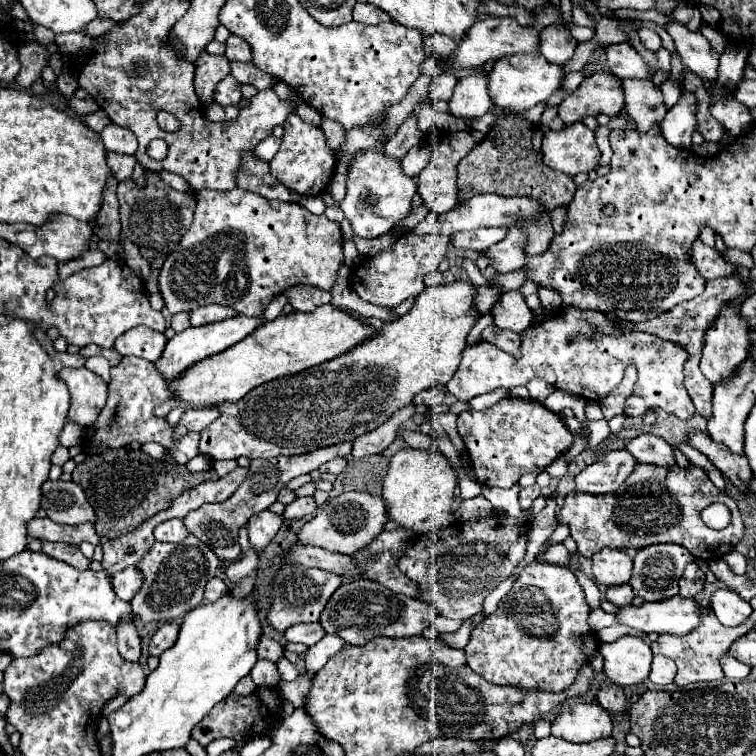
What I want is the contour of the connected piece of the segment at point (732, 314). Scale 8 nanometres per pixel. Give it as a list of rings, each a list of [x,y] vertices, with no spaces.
[[[737,299],[737,303],[729,303],[729,307],[721,311],[721,315],[717,317],[717,323],[713,323],[713,327],[705,335],[701,371],[713,385],[723,383],[725,379],[731,379],[737,373],[737,369],[745,363],[745,359],[749,357],[749,347],[751,347],[749,331],[745,331],[745,319],[737,315],[737,307],[741,305],[741,301],[743,299]]]

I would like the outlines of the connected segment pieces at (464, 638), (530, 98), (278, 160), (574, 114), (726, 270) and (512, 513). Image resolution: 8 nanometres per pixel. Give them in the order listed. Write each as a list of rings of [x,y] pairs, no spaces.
[[[477,613],[477,615],[473,615],[471,619],[467,619],[455,633],[439,635],[439,639],[441,639],[445,645],[453,647],[453,649],[463,649],[463,647],[469,643],[469,635],[471,635],[473,627],[477,627],[481,621],[483,621],[483,613]]]
[[[511,55],[497,59],[489,71],[487,91],[495,107],[511,111],[527,111],[537,103],[543,103],[557,87],[563,75],[563,67],[549,63],[543,55]]]
[[[291,113],[283,123],[283,127],[285,127],[285,135],[281,139],[281,147],[275,159],[269,163],[271,173],[285,187],[289,187],[299,195],[319,195],[319,191],[323,191],[329,185],[335,171],[335,159],[325,145],[323,131],[319,127],[305,123],[297,113]]]
[[[597,71],[561,101],[559,117],[565,125],[581,121],[581,117],[585,115],[607,113],[609,117],[613,117],[621,113],[623,101],[621,81],[607,71]]]
[[[697,241],[693,245],[693,263],[701,271],[705,281],[727,277],[727,275],[733,275],[737,271],[737,265],[729,263],[717,249],[707,247],[701,241]]]
[[[519,485],[511,487],[511,489],[491,489],[491,487],[483,487],[483,495],[493,503],[495,511],[499,515],[507,515],[507,517],[523,517],[523,509],[517,501],[519,495]]]

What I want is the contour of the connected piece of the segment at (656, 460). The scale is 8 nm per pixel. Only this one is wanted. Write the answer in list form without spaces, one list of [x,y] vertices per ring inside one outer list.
[[[643,433],[635,437],[627,445],[629,453],[639,461],[639,463],[649,463],[657,467],[675,467],[675,451],[673,447],[659,435],[653,433]]]

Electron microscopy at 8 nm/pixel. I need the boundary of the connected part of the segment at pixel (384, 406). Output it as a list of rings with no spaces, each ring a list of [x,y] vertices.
[[[455,281],[451,285],[427,287],[419,297],[415,307],[403,315],[399,321],[385,325],[379,335],[369,339],[371,343],[363,343],[355,347],[349,355],[341,355],[325,365],[317,365],[313,369],[305,369],[297,375],[287,375],[277,381],[269,381],[265,385],[255,387],[239,401],[219,403],[219,417],[201,431],[199,453],[207,455],[215,461],[219,459],[273,459],[277,455],[301,455],[315,451],[319,447],[335,445],[339,441],[355,439],[363,433],[369,433],[383,425],[395,411],[409,405],[413,397],[429,387],[447,385],[453,377],[461,351],[467,347],[465,339],[471,331],[477,313],[471,307],[475,297],[475,287],[463,281]]]

